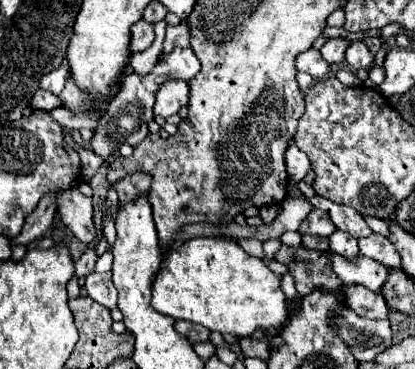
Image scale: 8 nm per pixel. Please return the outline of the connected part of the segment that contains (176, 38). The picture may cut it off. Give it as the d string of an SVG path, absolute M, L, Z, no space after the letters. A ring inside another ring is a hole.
M180 22L178 26L166 26L164 52L170 52L174 46L190 48L190 26L188 26L188 22Z

